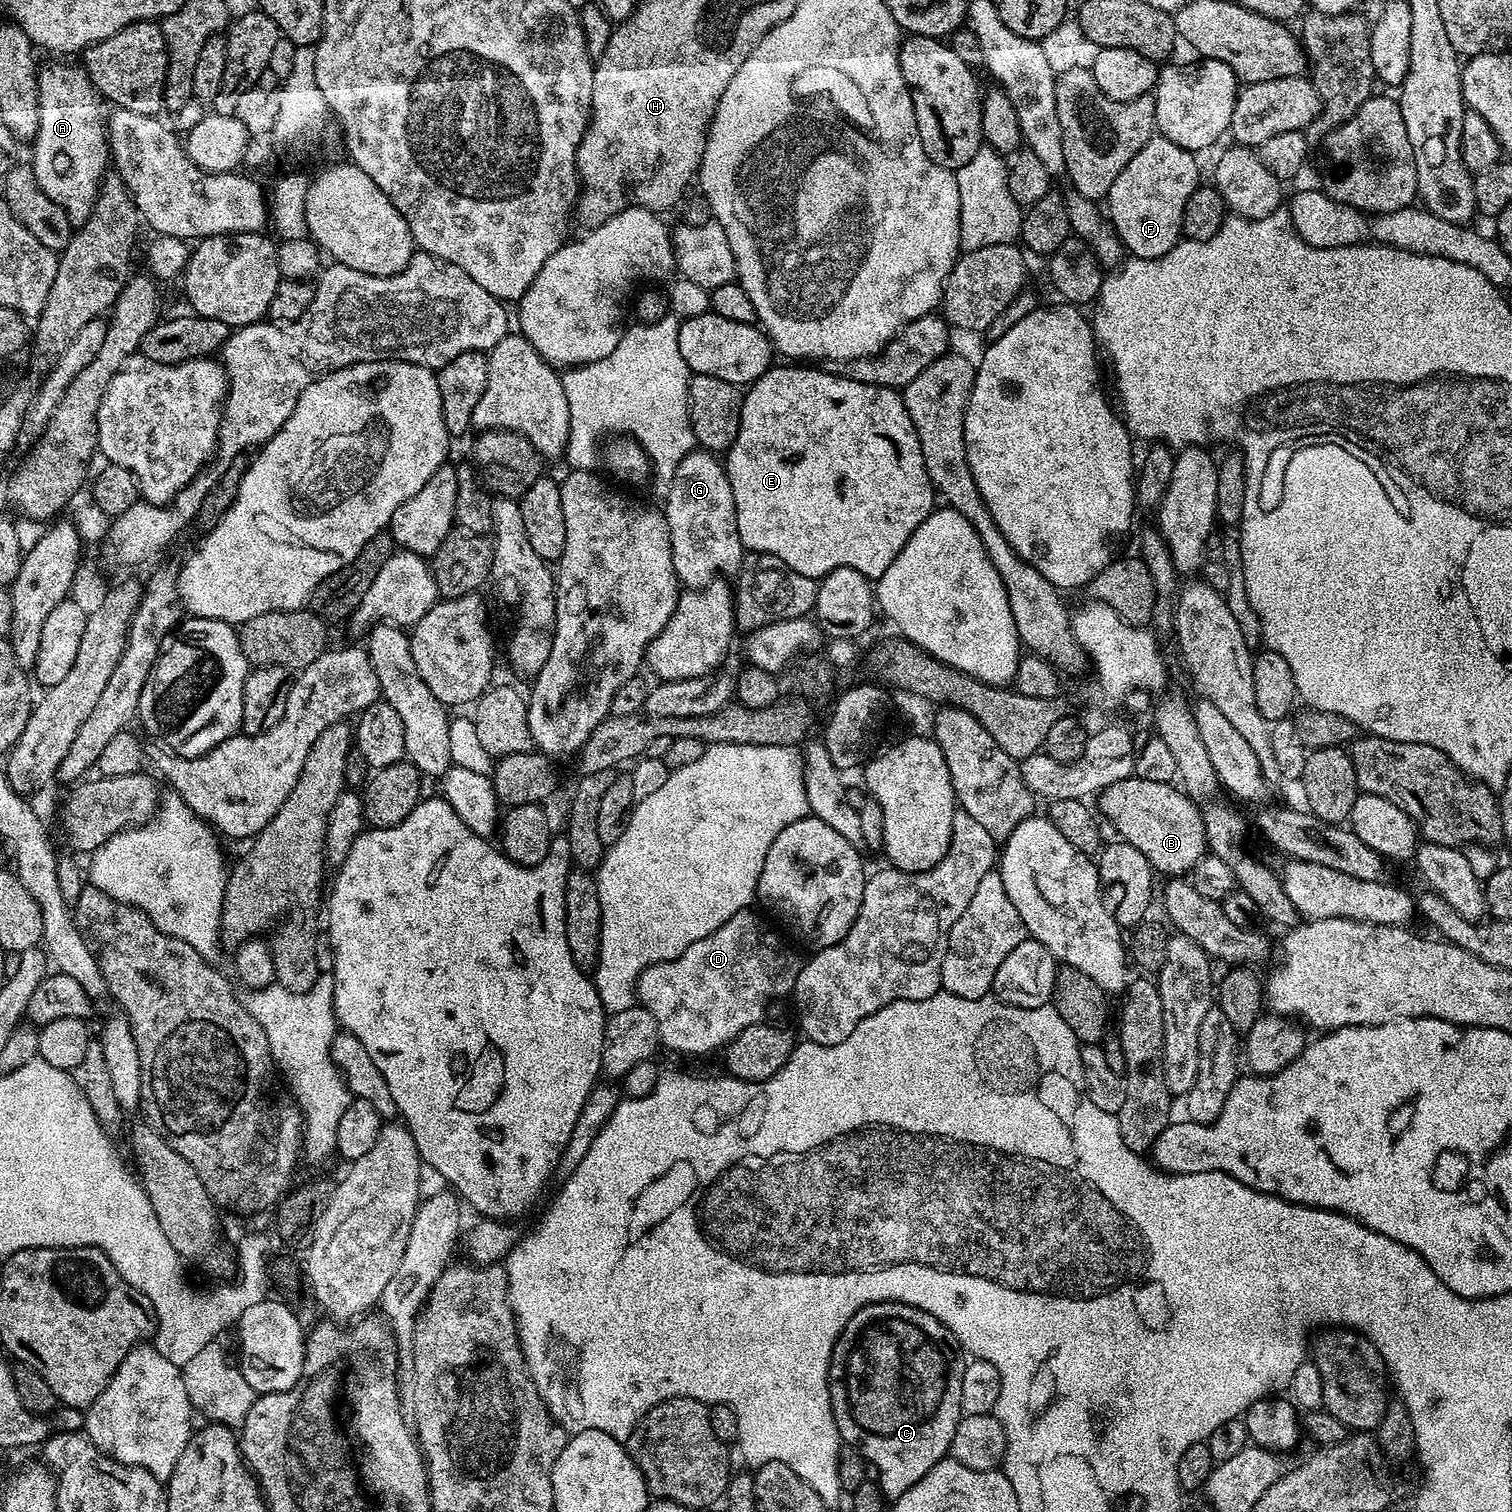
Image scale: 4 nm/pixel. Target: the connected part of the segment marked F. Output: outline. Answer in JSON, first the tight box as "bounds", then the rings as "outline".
{"bounds":[1106,134,1202,260],"outline":[[[1153,134],[1146,146],[1142,146],[1142,150],[1126,162],[1122,174],[1114,178],[1114,186],[1110,186],[1106,197],[1106,216],[1113,232],[1124,245],[1125,253],[1153,260],[1162,258],[1162,254],[1180,243],[1186,202],[1190,202],[1190,194],[1194,194],[1194,190],[1202,184],[1195,158],[1191,151],[1175,145],[1162,135]]]}

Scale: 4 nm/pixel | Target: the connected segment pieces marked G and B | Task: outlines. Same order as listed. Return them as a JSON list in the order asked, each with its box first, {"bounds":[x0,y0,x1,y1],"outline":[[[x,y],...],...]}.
[{"bounds":[662,450,746,589],"outline":[[[693,450],[682,458],[682,462],[678,462],[678,470],[674,470],[674,478],[666,486],[668,497],[662,503],[662,511],[670,530],[670,550],[676,579],[685,589],[704,588],[712,580],[735,577],[746,555],[742,538],[738,538],[734,490],[730,490],[728,470],[721,461],[719,464],[716,460],[719,459],[709,451]]]},{"bounds":[1099,774,1208,878],"outline":[[[1133,774],[1122,782],[1114,782],[1114,786],[1106,786],[1099,793],[1099,800],[1099,815],[1112,823],[1121,841],[1140,850],[1157,873],[1165,872],[1168,878],[1183,877],[1206,855],[1208,839],[1204,836],[1201,809],[1175,783],[1150,782]]]}]

